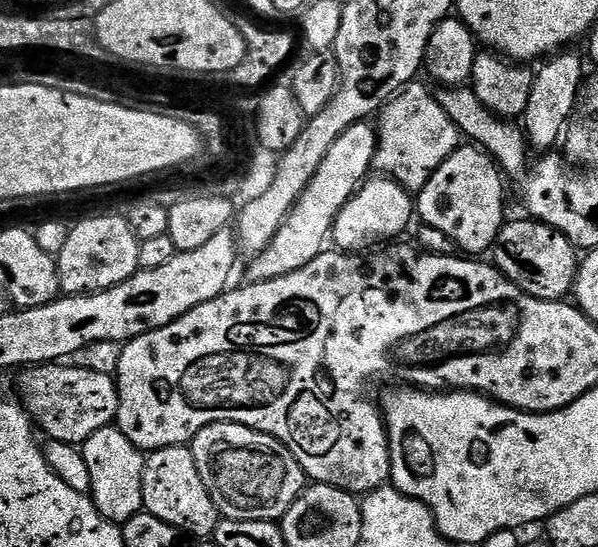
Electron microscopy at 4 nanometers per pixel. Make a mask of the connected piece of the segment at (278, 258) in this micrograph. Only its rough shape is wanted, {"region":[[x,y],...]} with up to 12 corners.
{"region":[[375,131],[331,145],[254,280],[295,273],[326,250],[333,222],[373,167]]}

